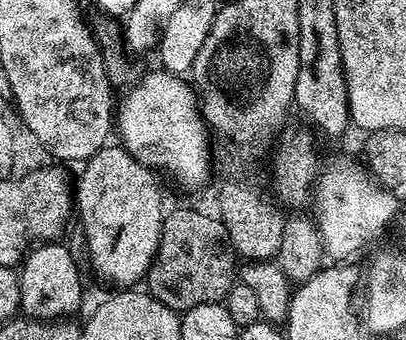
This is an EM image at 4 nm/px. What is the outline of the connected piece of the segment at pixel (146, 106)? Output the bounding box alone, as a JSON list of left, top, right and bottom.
[115,70,211,187]

